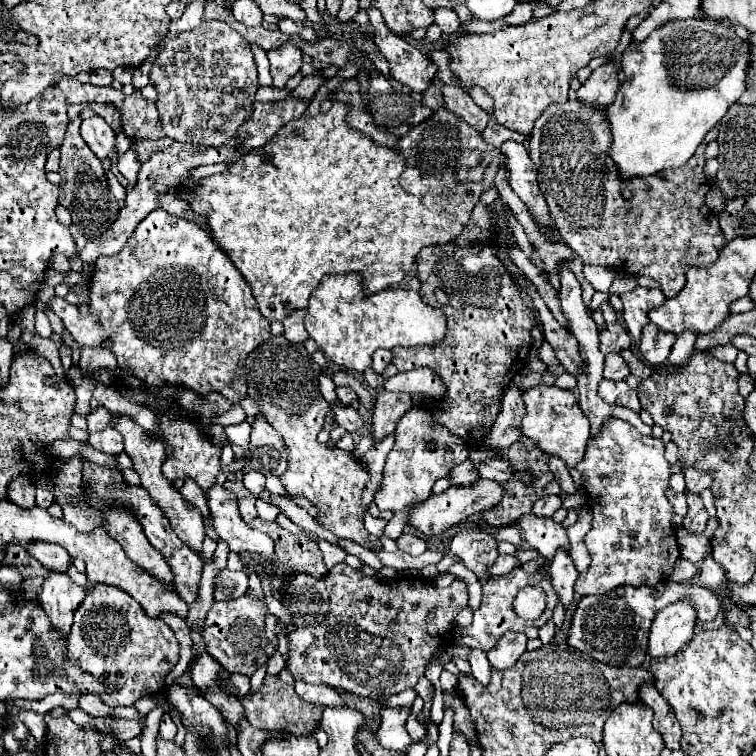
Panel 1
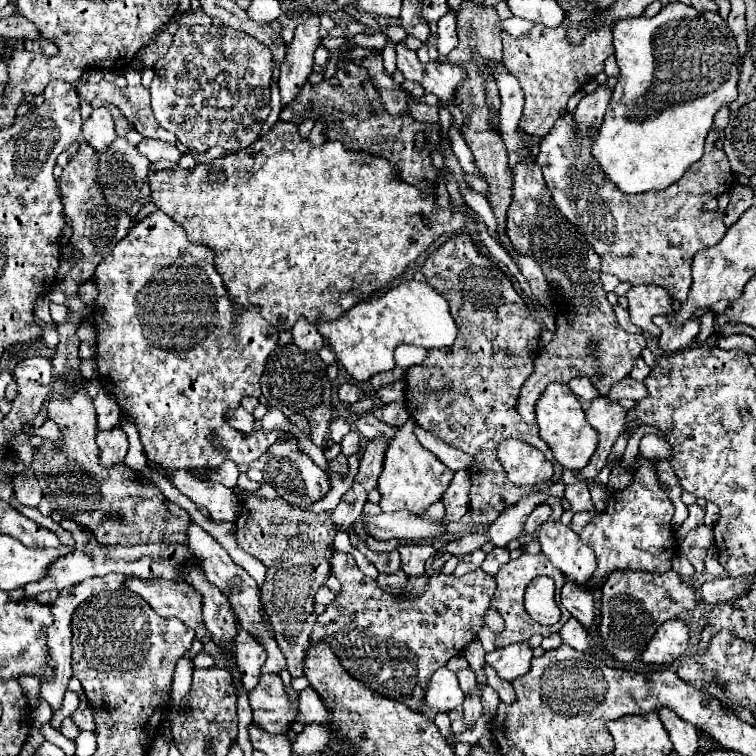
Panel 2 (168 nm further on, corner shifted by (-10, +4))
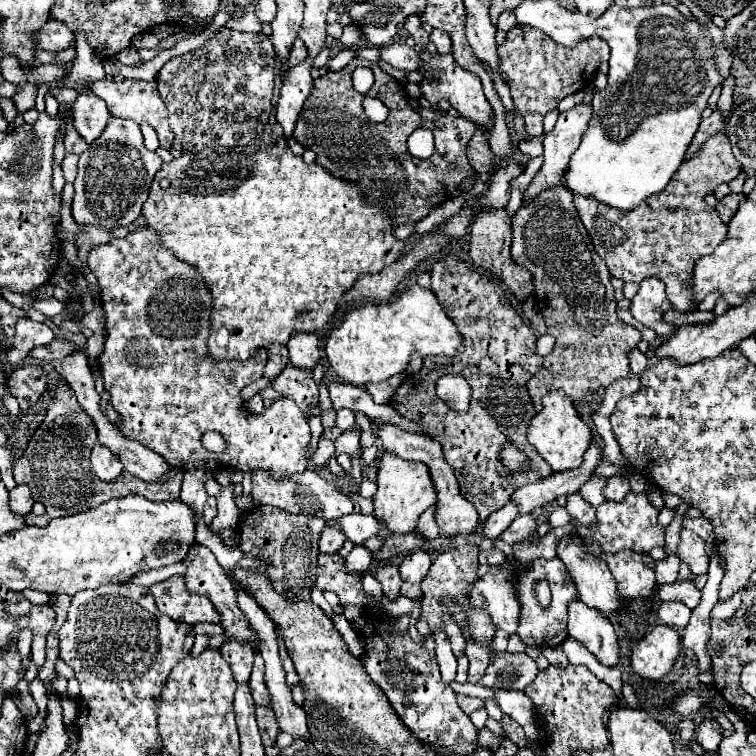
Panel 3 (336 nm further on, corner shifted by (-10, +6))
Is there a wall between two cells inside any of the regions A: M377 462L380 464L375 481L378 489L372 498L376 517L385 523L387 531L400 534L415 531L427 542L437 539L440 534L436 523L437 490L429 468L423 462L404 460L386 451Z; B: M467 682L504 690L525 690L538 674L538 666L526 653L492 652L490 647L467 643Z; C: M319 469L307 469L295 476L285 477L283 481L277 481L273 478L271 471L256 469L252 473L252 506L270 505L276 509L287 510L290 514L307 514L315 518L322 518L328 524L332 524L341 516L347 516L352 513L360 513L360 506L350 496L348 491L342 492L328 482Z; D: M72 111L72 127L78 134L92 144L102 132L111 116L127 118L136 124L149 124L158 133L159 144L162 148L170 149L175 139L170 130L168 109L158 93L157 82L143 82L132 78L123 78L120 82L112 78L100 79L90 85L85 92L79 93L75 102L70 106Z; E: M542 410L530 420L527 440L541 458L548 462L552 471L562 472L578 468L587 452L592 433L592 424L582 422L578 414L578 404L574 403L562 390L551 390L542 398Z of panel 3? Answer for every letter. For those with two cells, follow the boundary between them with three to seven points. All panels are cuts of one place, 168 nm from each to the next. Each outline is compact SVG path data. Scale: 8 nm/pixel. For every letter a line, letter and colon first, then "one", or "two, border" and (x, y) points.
A: two, border (434, 505), (430, 505), (419, 516), (415, 530)
B: two, border (492, 652), (489, 655), (488, 664), (479, 682)
C: one
D: two, border (88, 89), (105, 103), (111, 115)
E: one

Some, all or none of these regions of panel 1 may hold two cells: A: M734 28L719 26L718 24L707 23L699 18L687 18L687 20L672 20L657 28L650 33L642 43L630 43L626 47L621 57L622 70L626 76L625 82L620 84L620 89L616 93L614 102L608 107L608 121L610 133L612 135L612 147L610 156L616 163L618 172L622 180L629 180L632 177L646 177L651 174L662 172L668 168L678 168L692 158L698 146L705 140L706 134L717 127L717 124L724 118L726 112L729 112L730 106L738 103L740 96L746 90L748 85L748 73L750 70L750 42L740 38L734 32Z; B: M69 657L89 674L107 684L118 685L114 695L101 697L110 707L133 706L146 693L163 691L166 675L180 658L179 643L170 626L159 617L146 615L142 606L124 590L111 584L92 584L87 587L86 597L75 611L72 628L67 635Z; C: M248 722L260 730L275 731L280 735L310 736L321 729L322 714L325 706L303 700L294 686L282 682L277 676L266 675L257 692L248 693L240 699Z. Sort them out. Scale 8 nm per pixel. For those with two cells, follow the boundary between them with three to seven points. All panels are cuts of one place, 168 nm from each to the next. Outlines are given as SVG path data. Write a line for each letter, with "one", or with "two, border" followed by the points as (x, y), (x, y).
A: one
B: one
C: one

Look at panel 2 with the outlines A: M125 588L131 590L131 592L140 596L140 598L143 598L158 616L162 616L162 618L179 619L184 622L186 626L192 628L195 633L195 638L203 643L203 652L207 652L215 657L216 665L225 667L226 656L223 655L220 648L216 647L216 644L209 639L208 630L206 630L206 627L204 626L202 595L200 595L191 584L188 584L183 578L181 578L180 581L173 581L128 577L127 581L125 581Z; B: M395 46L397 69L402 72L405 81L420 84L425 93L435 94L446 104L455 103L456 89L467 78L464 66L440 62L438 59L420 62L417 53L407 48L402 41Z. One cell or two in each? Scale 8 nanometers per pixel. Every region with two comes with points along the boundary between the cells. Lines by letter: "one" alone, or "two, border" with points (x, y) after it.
A: one
B: one

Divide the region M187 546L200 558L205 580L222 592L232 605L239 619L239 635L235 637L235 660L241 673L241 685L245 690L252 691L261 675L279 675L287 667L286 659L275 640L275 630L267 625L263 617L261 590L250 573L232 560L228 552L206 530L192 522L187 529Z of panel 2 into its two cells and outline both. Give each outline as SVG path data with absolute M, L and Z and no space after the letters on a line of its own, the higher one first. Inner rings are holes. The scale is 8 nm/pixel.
M194 522L189 524L187 532L187 546L200 558L205 580L208 580L209 584L216 586L222 592L222 595L232 605L242 629L248 632L261 647L265 648L267 658L262 665L261 675L279 675L287 667L286 659L275 640L275 630L264 621L261 590L256 580L250 577L250 573L245 568L242 568L241 565L232 560L231 556L228 555L228 552L222 548L217 540L198 524Z
M239 625L239 635L235 637L235 660L241 673L241 685L245 690L252 691L261 678L261 668L267 655L265 648Z

